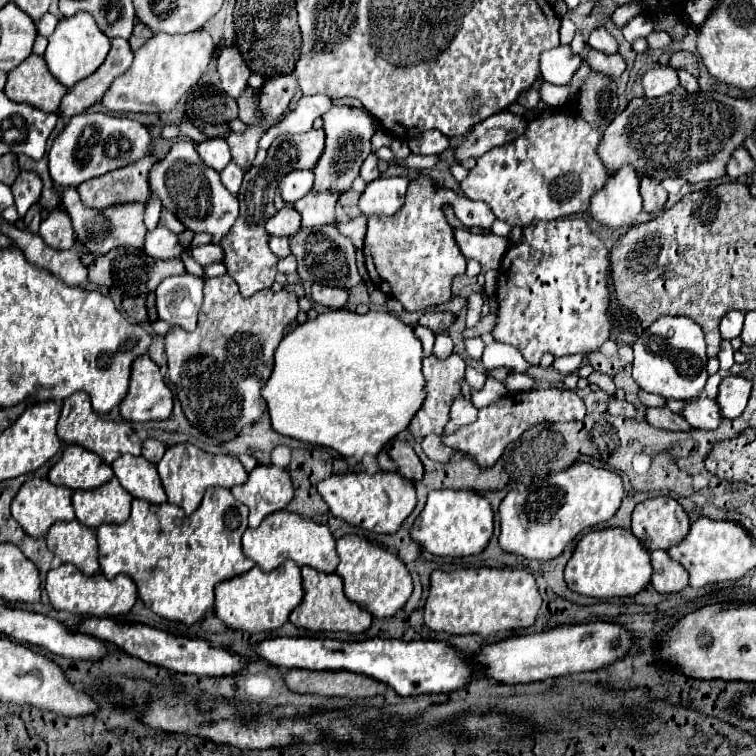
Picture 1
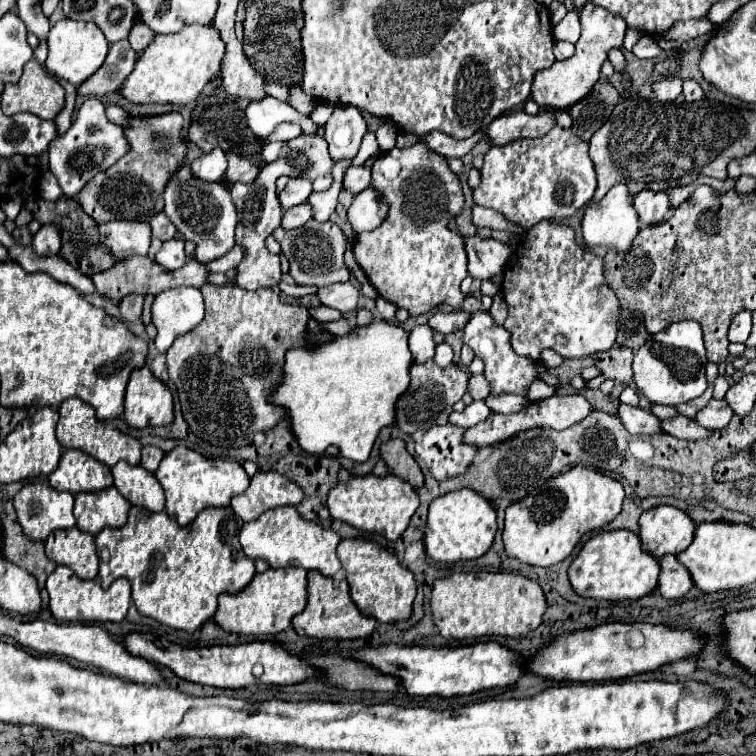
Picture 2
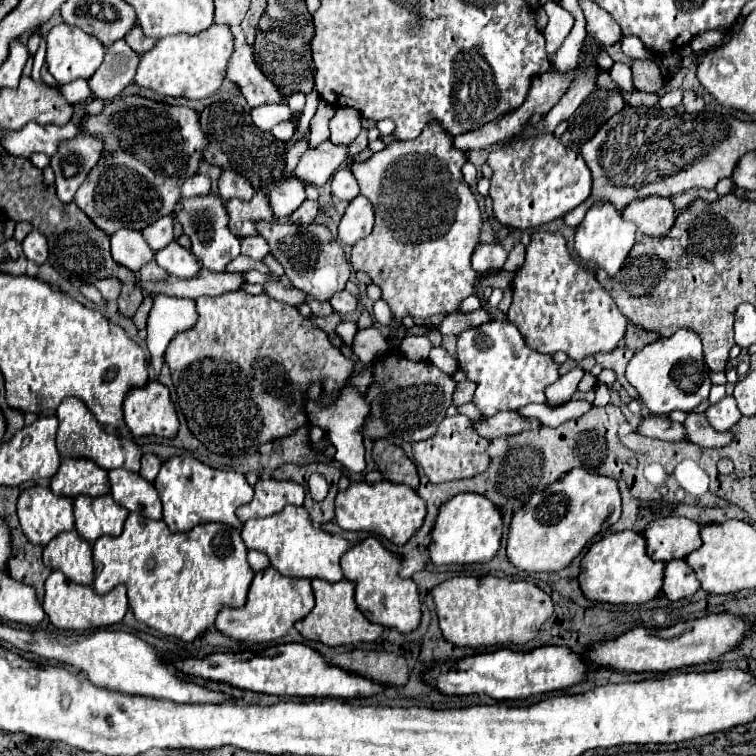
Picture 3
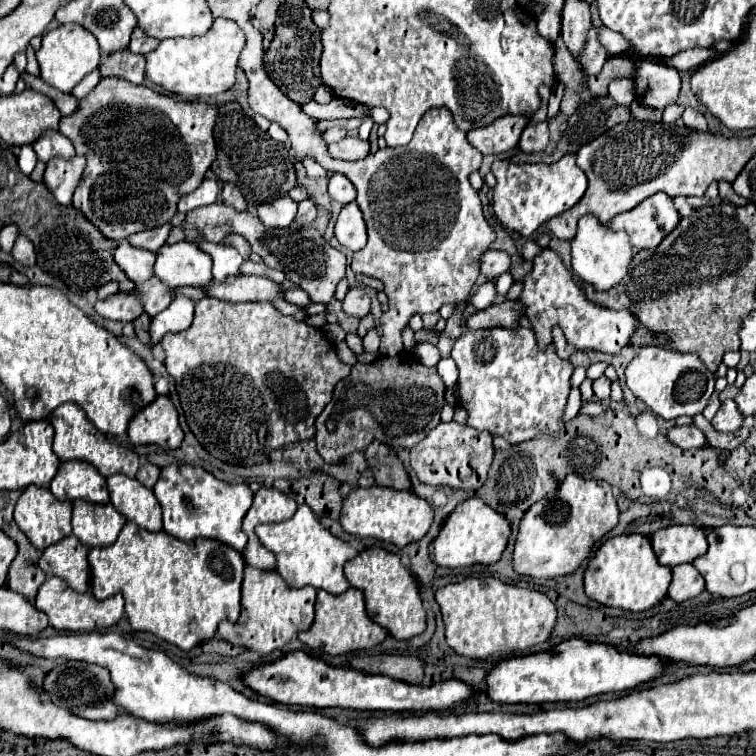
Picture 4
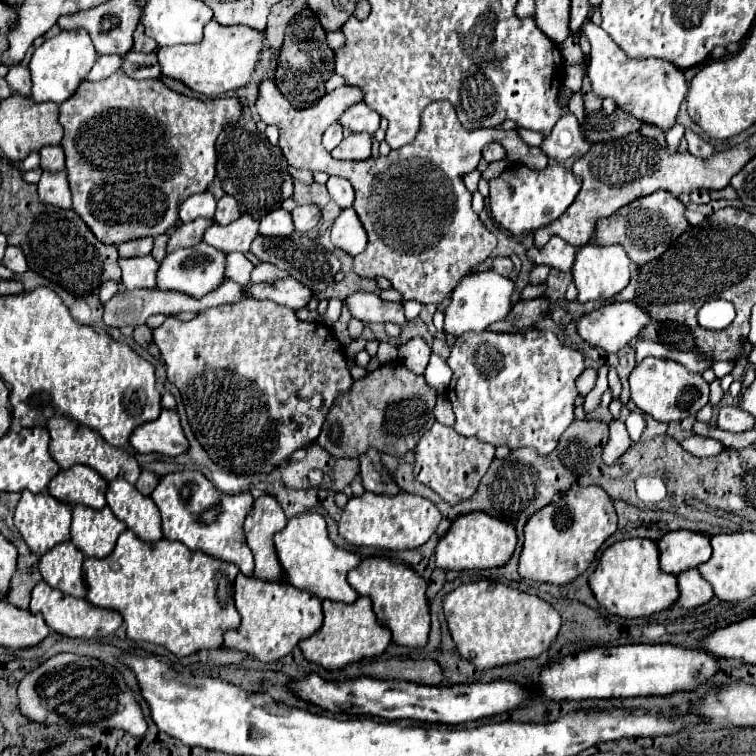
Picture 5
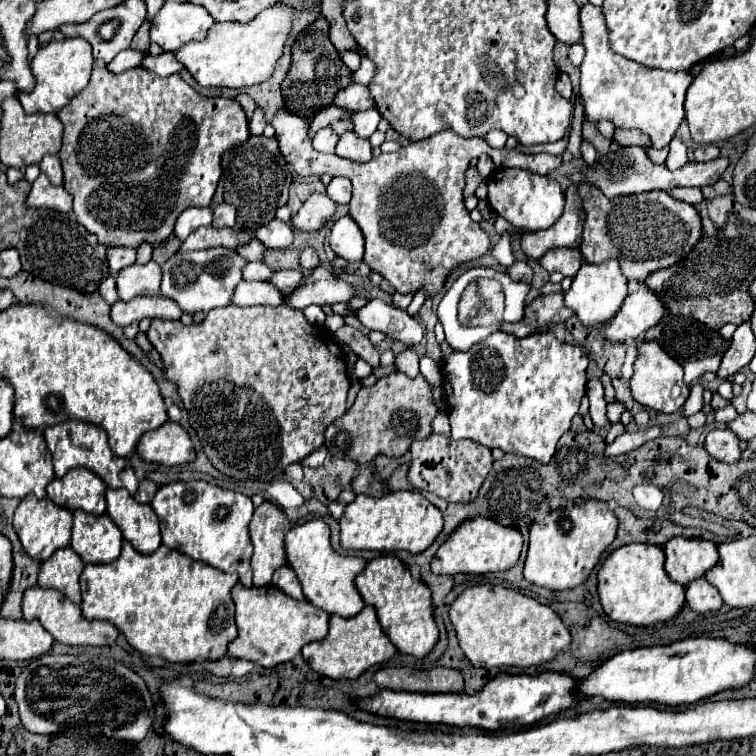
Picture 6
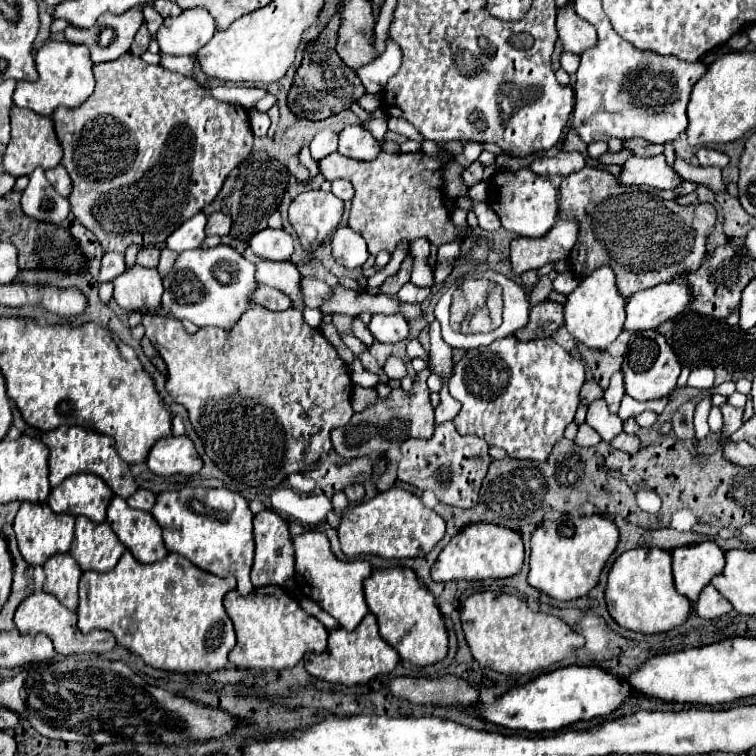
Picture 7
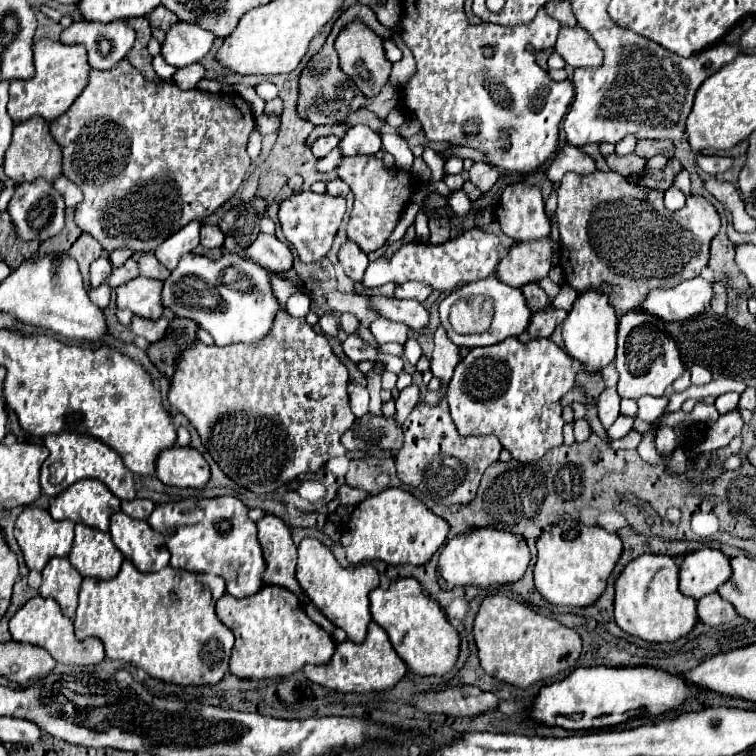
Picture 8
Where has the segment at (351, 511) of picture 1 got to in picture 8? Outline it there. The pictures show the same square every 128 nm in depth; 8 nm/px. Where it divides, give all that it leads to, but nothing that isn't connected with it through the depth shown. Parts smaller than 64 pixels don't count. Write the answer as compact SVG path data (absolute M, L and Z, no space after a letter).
M386 488L380 494L370 496L356 506L344 528L340 542L352 566L370 560L382 560L394 566L422 566L444 544L448 530L448 522L432 514L416 496L402 488Z

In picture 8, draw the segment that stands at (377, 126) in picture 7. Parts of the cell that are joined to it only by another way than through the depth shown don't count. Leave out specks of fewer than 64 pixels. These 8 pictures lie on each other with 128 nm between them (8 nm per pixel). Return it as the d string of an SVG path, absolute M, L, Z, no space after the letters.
M382 132L380 138L382 138L382 148L396 158L396 168L400 172L408 174L412 168L414 156L412 156L412 150L410 150L406 138L400 134L394 134L394 132Z

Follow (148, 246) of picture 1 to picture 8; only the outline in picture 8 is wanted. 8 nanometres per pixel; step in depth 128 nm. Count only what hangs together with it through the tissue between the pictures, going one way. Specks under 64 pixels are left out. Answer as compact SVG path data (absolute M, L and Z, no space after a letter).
M186 254L178 268L164 282L162 302L180 318L190 318L212 334L218 346L258 344L274 324L280 302L272 296L270 276L264 268L238 254L224 254L220 260Z

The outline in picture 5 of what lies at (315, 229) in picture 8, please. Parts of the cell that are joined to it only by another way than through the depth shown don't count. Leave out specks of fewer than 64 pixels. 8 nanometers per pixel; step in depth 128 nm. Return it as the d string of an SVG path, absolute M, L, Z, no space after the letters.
M306 204L306 206L296 206L292 210L292 220L294 220L294 228L300 232L310 232L312 228L316 228L316 224L320 222L320 214L322 208L318 204Z

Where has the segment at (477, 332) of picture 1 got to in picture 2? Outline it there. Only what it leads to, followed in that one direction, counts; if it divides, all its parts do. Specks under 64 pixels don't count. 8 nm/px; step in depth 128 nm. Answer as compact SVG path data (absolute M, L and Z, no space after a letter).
M500 294L494 296L494 304L490 308L490 316L496 320L496 324L504 324L504 320L508 316L508 306L504 304L504 298Z

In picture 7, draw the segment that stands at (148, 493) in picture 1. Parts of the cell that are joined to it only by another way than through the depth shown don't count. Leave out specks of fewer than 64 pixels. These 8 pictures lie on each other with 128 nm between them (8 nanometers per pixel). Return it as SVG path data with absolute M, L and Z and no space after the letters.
M114 496L108 506L108 524L122 544L142 564L154 564L168 556L162 530L150 512L134 510L124 498Z

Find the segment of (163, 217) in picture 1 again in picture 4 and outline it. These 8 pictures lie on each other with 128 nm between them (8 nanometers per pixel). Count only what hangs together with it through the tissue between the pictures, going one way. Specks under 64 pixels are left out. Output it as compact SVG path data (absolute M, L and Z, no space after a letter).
M164 224L160 228L152 228L152 230L144 230L144 232L138 232L134 236L128 238L128 242L136 248L144 248L144 250L150 250L150 252L158 252L166 238L168 238L168 232L170 232L170 224Z

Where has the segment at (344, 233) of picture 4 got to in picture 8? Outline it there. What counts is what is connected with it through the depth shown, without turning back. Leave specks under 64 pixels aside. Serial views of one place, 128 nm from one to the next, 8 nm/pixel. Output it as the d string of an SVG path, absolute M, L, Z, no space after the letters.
M348 240L338 250L338 260L340 260L346 276L350 276L354 282L360 282L364 278L364 270L368 266L368 256L358 248L356 242Z

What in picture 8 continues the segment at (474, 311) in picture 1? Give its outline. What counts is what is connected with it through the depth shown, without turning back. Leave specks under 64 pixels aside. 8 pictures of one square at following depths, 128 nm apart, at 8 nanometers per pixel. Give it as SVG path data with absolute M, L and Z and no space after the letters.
M508 338L496 346L472 348L468 356L464 356L456 366L446 394L446 402L458 428L458 434L460 436L494 434L500 440L500 444L506 450L510 450L512 456L520 462L534 462L542 458L550 448L562 444L564 420L558 400L574 386L574 376L578 370L580 366L548 338L530 340L528 344L522 344L516 338Z

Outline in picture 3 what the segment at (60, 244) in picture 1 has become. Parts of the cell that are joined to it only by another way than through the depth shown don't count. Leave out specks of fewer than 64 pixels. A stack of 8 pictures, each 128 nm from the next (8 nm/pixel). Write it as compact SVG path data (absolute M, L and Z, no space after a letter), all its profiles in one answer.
M32 230L32 232L24 238L22 250L24 250L26 258L32 260L32 262L36 262L36 264L46 262L46 258L48 258L48 244L46 244L46 238L44 238L40 232L36 232L36 230Z

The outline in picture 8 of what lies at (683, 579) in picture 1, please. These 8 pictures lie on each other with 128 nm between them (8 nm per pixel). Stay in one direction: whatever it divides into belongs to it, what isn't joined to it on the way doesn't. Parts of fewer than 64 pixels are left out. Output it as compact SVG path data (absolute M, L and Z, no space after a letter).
M714 592L710 596L700 598L700 602L698 602L698 616L708 626L722 626L726 622L736 620L738 612L732 608L732 604L722 600L718 592Z

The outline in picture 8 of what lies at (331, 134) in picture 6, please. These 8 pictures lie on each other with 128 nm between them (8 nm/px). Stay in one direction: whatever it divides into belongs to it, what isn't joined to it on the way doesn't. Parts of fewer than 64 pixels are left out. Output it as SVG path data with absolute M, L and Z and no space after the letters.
M324 136L324 138L318 138L311 147L312 154L317 159L324 158L332 148L338 146L338 138L336 136Z

